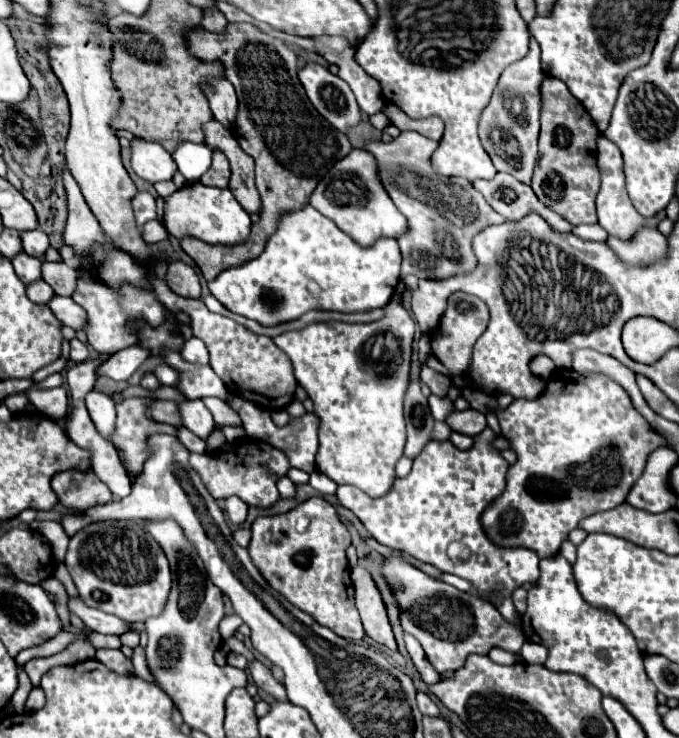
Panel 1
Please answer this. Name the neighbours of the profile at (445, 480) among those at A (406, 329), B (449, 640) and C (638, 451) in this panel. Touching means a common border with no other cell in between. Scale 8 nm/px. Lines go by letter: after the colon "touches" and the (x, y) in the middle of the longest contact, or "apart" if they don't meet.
A: touches (365, 492)
B: touches (501, 614)
C: touches (485, 531)

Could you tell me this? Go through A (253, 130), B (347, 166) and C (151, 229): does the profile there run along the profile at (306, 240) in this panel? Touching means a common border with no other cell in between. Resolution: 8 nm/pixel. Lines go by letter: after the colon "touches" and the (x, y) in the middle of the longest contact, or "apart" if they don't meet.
A: touches (265, 244)
B: touches (345, 232)
C: apart

